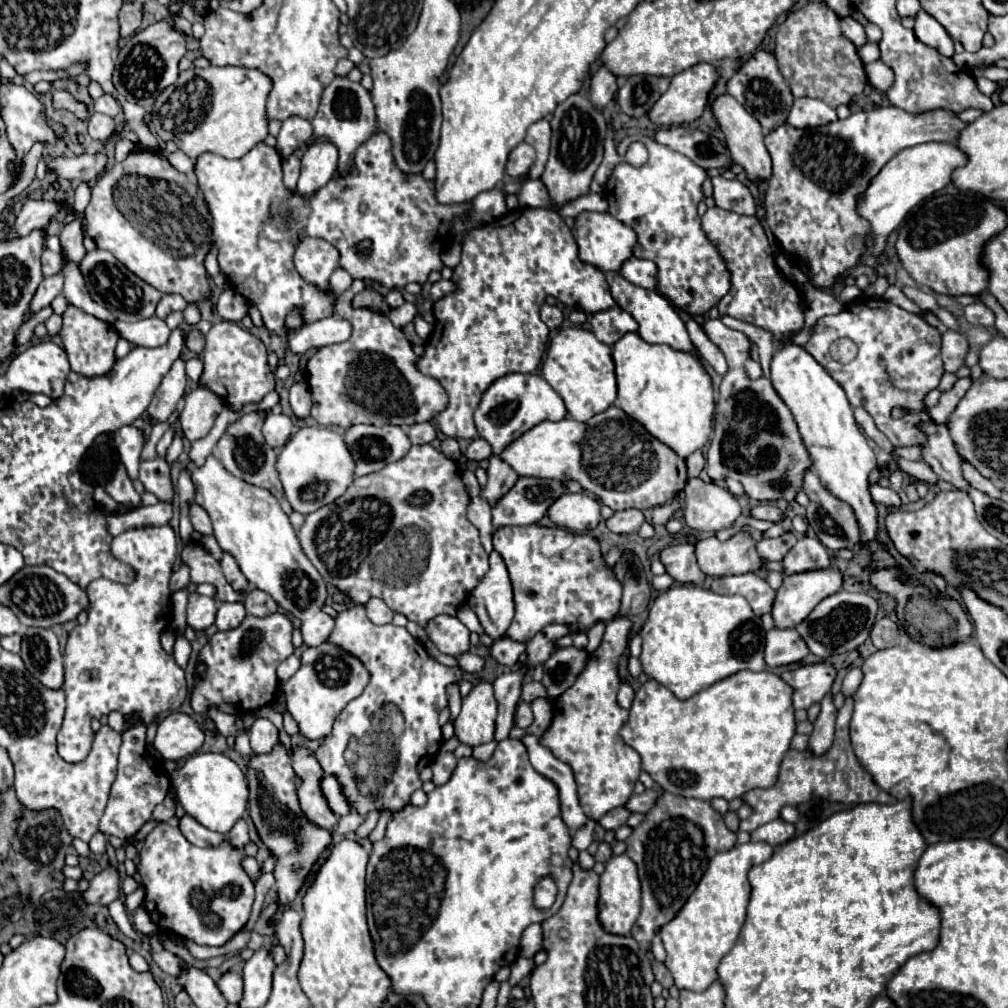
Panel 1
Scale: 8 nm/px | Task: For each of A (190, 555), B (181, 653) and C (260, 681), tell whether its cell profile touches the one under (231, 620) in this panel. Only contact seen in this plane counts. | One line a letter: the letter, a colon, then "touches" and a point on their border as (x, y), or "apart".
A: touches (230, 602)
B: apart
C: touches (235, 627)

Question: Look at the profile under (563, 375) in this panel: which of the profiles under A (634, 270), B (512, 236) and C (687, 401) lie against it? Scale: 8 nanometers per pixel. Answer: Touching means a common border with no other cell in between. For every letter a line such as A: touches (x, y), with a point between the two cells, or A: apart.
A: apart
B: touches (544, 354)
C: touches (615, 374)

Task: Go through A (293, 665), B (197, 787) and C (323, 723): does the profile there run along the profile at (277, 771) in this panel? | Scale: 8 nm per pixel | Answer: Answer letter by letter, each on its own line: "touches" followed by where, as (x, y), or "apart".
A: apart
B: touches (248, 789)
C: apart

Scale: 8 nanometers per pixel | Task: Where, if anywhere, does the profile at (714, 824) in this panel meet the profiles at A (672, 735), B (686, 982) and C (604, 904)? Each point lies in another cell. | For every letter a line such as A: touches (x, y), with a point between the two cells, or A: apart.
A: touches (686, 796)
B: touches (697, 884)
C: touches (640, 890)

